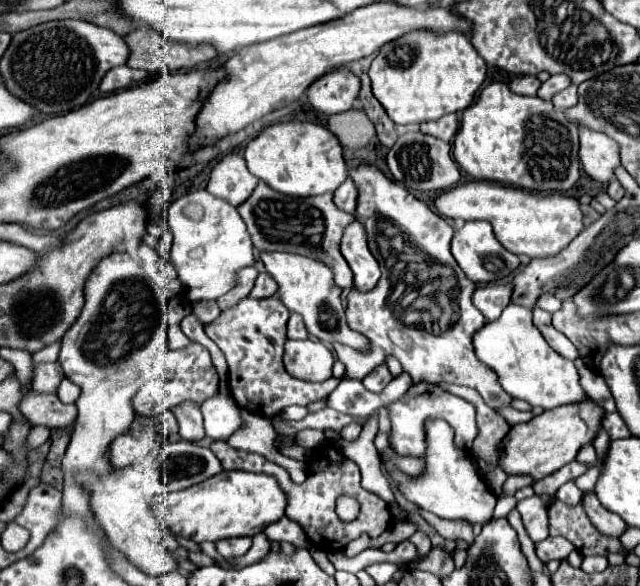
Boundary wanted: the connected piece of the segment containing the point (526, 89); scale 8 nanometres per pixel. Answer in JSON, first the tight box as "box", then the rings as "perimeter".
{"box":[510,76,540,96],"perimeter":[[[516,76],[510,80],[510,90],[522,96],[536,96],[536,90],[540,88],[540,80],[536,76]]]}

